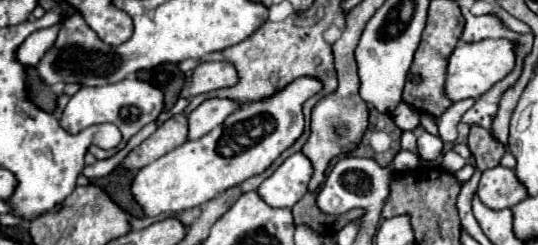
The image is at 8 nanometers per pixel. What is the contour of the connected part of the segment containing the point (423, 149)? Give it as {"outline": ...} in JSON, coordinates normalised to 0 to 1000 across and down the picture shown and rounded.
{"outline":[[[784,535],[783,543],[775,563],[779,633],[792,657],[812,653],[823,604],[822,571],[794,535]]]}

